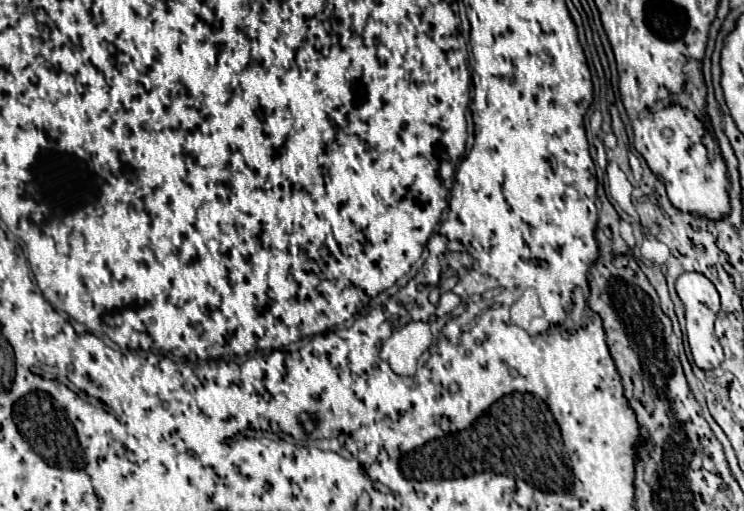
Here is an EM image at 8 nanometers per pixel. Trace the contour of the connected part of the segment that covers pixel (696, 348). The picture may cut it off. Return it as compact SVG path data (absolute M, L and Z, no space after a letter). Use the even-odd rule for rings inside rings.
M697 272L681 275L676 281L675 288L685 307L686 335L695 365L703 371L717 369L721 365L721 361L725 359L725 355L723 355L723 347L719 345L715 331L713 331L713 323L721 309L720 297L716 288L705 276Z

